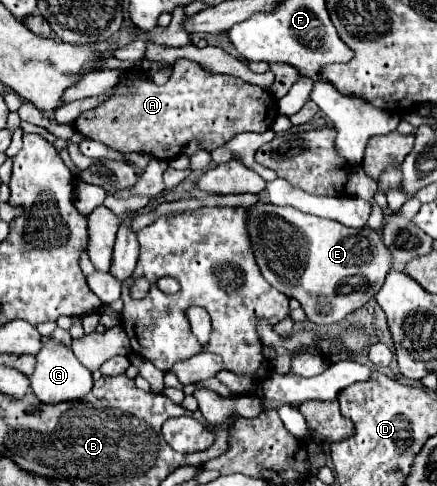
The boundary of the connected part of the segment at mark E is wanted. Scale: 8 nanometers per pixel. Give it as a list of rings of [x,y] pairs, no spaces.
[[[258,203],[256,207],[250,207],[248,231],[250,231],[254,257],[258,261],[264,279],[284,295],[298,299],[306,317],[316,325],[338,323],[348,313],[366,305],[382,289],[384,279],[392,269],[392,255],[378,231],[370,227],[366,227],[366,231],[352,229],[338,221],[308,215],[288,205],[278,207],[272,203]]]

